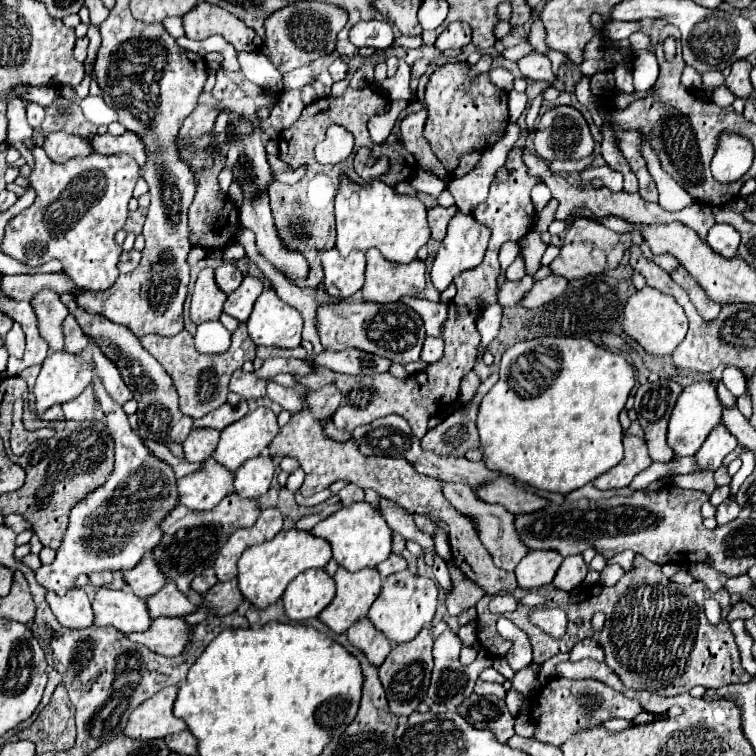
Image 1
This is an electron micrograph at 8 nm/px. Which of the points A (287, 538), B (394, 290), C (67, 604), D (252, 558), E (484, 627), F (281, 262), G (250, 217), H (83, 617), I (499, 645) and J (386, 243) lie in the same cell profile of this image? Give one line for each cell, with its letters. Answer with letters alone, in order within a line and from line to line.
A D
B
C H
E I
F G
J

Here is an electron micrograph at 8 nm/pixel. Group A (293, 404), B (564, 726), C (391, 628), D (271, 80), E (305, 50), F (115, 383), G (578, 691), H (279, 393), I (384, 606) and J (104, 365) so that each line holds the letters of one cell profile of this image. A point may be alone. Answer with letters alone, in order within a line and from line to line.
A H
B G
C I
D
E
F J

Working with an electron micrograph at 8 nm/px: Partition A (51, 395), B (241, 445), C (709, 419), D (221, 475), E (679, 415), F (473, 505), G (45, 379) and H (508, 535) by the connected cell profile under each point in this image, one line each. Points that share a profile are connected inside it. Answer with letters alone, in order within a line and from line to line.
A G
B
C E
D
F H

